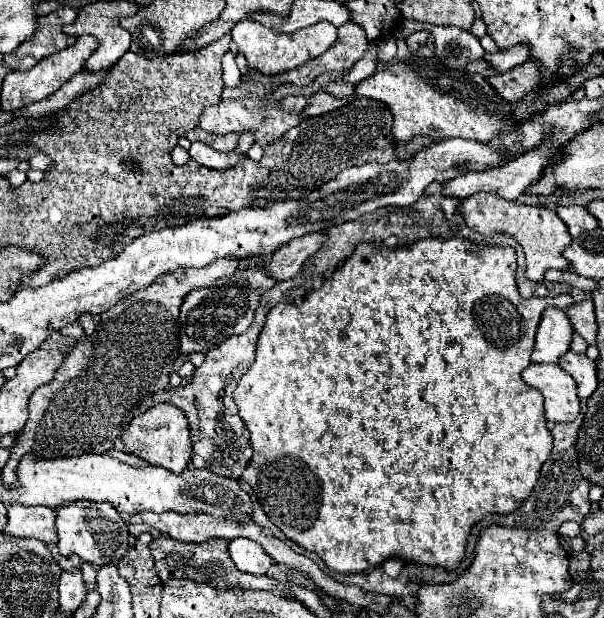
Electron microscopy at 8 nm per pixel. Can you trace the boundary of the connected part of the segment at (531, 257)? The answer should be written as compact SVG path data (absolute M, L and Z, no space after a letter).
M482 193L464 199L458 211L464 217L466 225L484 237L494 237L496 229L514 237L518 245L524 249L526 263L528 263L526 275L530 281L534 283L544 281L544 273L548 269L560 269L560 271L570 269L566 259L562 259L562 249L570 245L572 237L566 231L566 225L562 223L562 219L558 219L556 211L546 209L546 207L520 205L516 201L506 201L506 199L498 199L496 195L482 195Z

